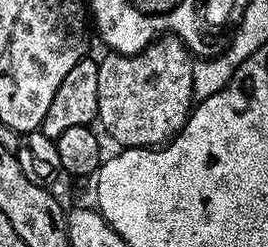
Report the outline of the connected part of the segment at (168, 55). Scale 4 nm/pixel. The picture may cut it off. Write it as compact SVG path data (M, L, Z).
M165 34L155 40L152 44L145 48L144 51L138 53L116 53L108 51L104 53L104 57L99 58L99 64L97 70L99 72L99 90L97 92L97 111L98 111L98 123L102 125L103 129L108 133L109 137L116 141L121 148L151 148L156 147L170 140L173 140L175 134L179 132L186 125L186 121L190 116L194 102L194 87L192 80L194 78L194 63L195 58L193 53L187 48L187 46L178 37L173 34Z

